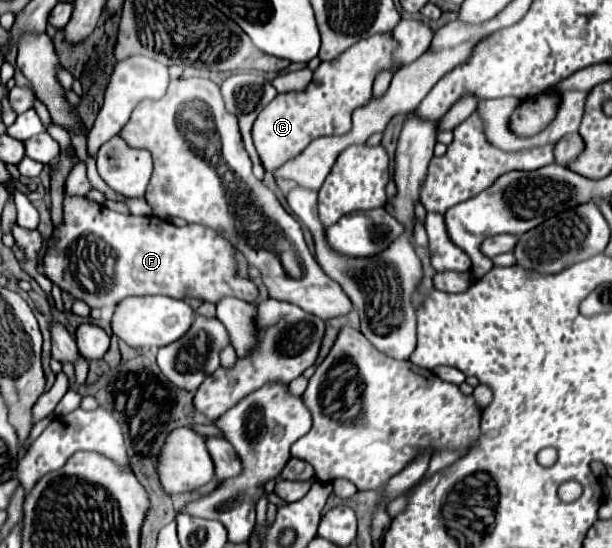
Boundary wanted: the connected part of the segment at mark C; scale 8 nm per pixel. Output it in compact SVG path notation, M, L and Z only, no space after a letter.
M378 33L348 47L340 57L320 63L310 85L300 93L280 93L258 115L252 137L260 161L266 171L276 171L286 161L306 149L306 145L322 135L344 135L352 129L350 115L354 109L368 105L372 97L372 83L384 69L394 71L396 39L392 33Z

